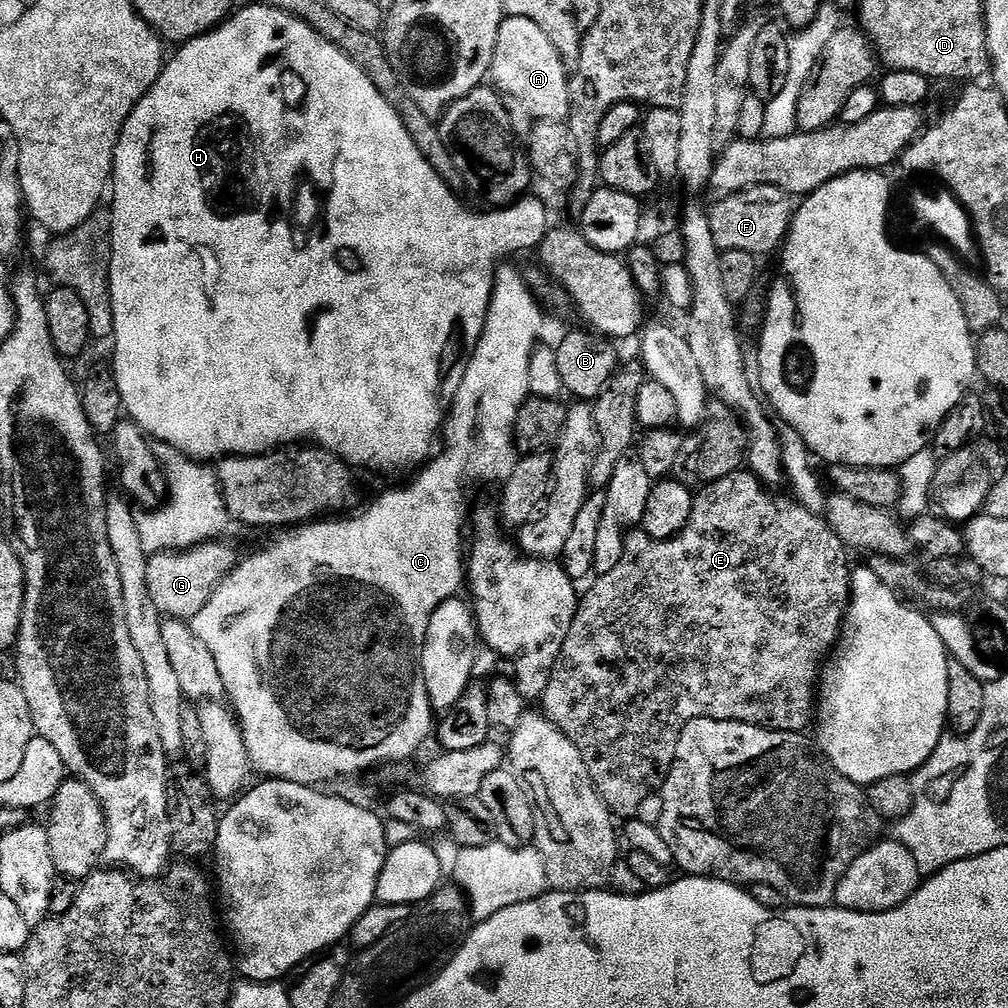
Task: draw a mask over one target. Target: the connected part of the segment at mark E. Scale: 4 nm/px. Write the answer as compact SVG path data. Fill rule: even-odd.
M748 470L734 471L726 478L703 485L695 493L690 518L678 536L655 540L643 530L629 531L624 537L622 562L618 562L610 574L596 576L591 581L592 589L585 596L583 593L579 601L570 634L566 634L566 642L558 654L556 665L552 667L550 680L546 682L542 714L554 722L554 726L558 726L558 730L574 742L574 746L578 746L582 758L588 763L594 786L600 791L602 802L613 817L635 817L643 800L659 793L676 757L678 738L686 722L694 718L733 720L756 724L759 728L772 728L775 732L803 733L811 720L813 723L822 661L837 647L848 611L853 574L853 569L848 568L850 552L823 515L811 513L787 495L775 496L772 492L775 491L761 484L759 478Z

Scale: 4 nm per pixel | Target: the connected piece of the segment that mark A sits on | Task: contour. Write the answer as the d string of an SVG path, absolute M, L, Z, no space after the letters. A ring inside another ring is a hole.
M508 16L498 30L498 42L494 46L494 62L490 80L504 96L518 98L526 110L530 110L533 121L567 121L570 110L568 97L569 69L554 50L550 38L530 22L530 18Z

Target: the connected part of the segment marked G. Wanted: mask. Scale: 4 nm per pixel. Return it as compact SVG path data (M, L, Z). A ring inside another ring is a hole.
M205 542L185 547L183 550L169 550L149 555L146 566L146 586L150 589L150 598L154 598L154 606L160 612L161 617L191 622L195 616L202 614L214 590L238 562L235 550L224 543L228 542Z

